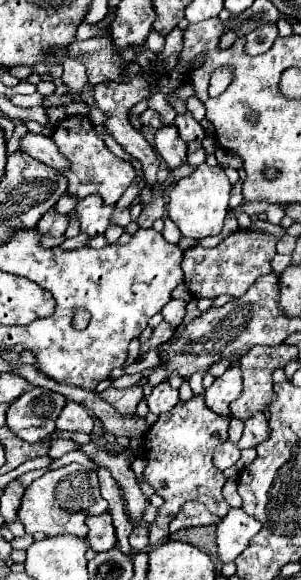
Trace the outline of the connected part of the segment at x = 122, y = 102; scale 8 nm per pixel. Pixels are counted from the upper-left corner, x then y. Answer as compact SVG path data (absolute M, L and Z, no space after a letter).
M134 62L134 66L132 66L134 78L130 78L128 82L102 82L102 84L96 84L96 86L94 86L94 100L96 100L98 108L100 108L100 110L104 112L104 116L106 116L106 122L104 122L106 130L114 136L114 140L116 140L130 156L134 156L134 158L138 158L138 160L142 162L144 182L146 182L146 184L154 184L154 182L156 182L156 172L158 172L158 168L160 168L160 166L158 166L158 156L156 156L154 148L146 142L146 138L144 138L138 130L132 128L132 124L130 124L128 116L126 116L126 112L128 112L136 102L140 102L144 96L148 96L148 92L150 92L150 84L144 82L144 78L138 74L140 70L142 70L142 68Z

